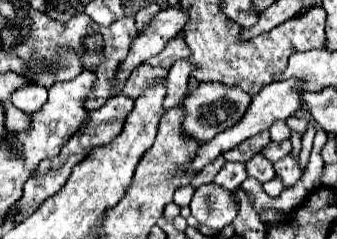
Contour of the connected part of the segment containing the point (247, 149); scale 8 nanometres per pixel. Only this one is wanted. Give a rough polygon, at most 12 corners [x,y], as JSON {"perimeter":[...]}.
{"perimeter":[[264,130],[244,140],[224,158],[230,162],[248,162],[270,142]]}

